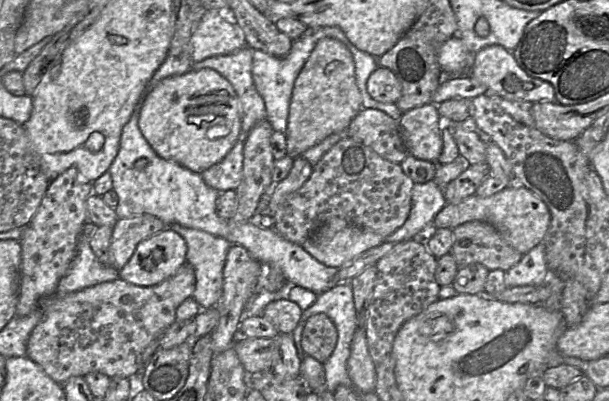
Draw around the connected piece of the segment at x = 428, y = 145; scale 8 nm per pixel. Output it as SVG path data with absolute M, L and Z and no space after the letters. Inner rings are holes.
M432 103L403 113L398 124L408 154L436 163L443 147L442 123L437 106Z

